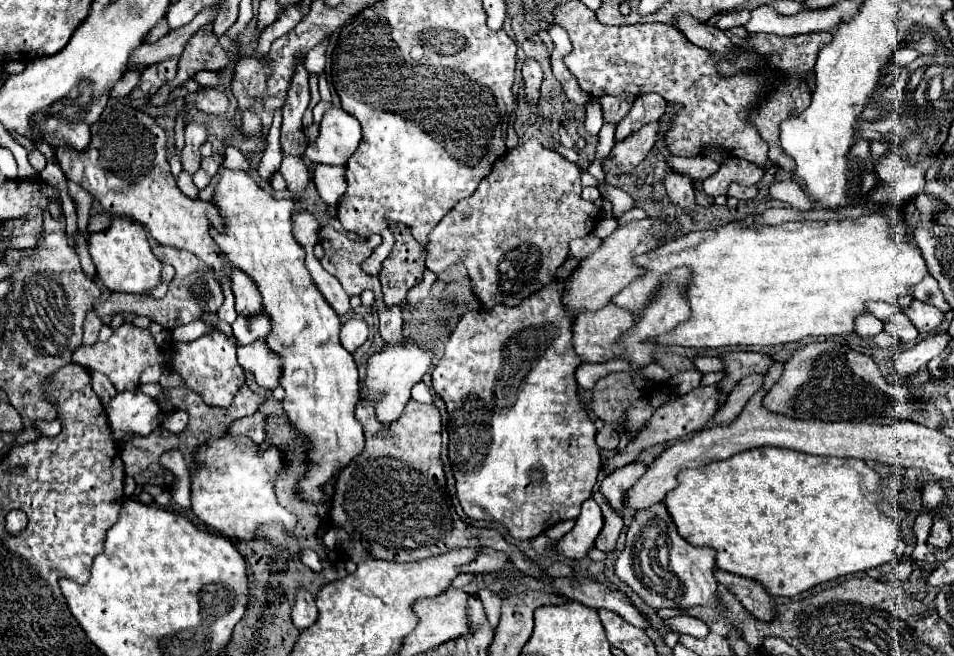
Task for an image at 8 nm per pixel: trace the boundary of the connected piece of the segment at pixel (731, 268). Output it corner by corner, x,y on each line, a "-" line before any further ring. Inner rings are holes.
885,209
883,213
873,213
873,215
863,215
855,221
799,221
799,223
783,223
783,225
741,225
741,223
727,223
723,227
711,229
711,231
695,231
689,235
683,235
675,241
667,241
665,245
645,253
645,255
637,255
637,259
633,259
633,263
637,267
643,267
645,273
639,275
629,287
625,287
621,293
617,293
611,303
625,307
627,311
631,311
635,315
635,319
639,319
639,315
645,311
645,307
653,301
653,297
659,293
661,289
661,279
663,275
667,275
673,269
679,267
687,267
691,273
691,281
689,287
685,291
685,297
689,299
689,307
691,307
691,315
689,319
685,319
685,323
681,323
679,327
671,329
669,333
663,333
657,343
661,345
681,345
681,347
709,347
709,349
717,349
717,347
725,347
725,345
759,345
759,347
767,347
767,345
781,345
781,343
791,343
791,341
799,341
803,337
827,337
827,335
845,335
845,333
853,333
855,331
855,317
861,313
867,313
865,303
869,299
877,299
877,301
893,301
903,293
911,293
911,285
919,283
925,275
929,275
923,255
919,251
919,247
915,243
905,243
901,239
895,239
889,233
889,227
893,223
893,211

